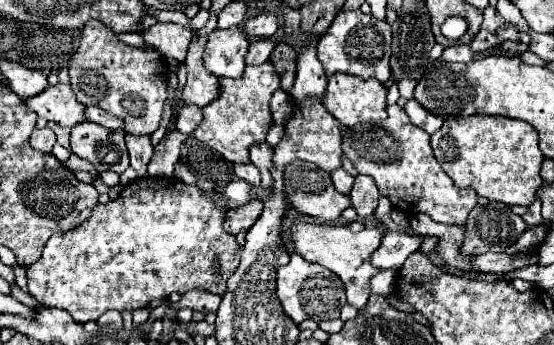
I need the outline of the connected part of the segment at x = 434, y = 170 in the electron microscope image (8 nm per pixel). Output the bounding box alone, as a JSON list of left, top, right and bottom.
[343,104,477,226]

